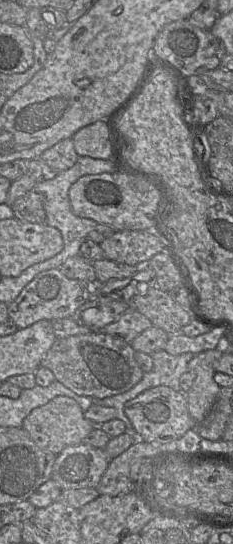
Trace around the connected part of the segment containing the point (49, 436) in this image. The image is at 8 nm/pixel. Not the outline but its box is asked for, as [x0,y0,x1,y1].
[22,396,96,456]

